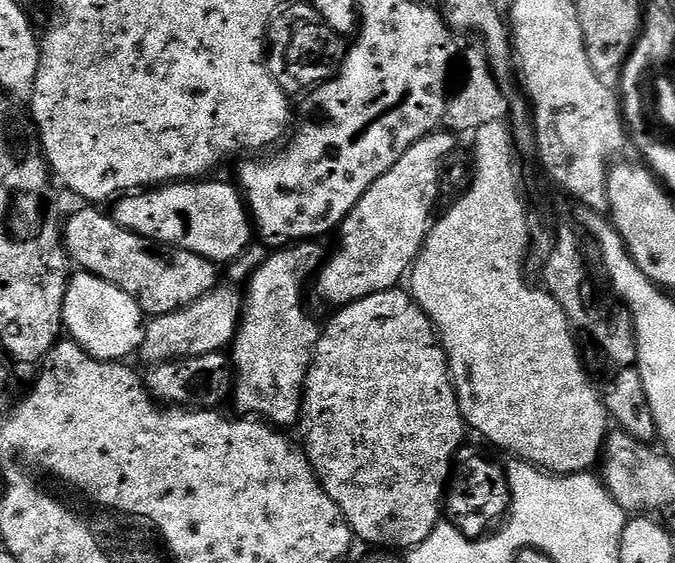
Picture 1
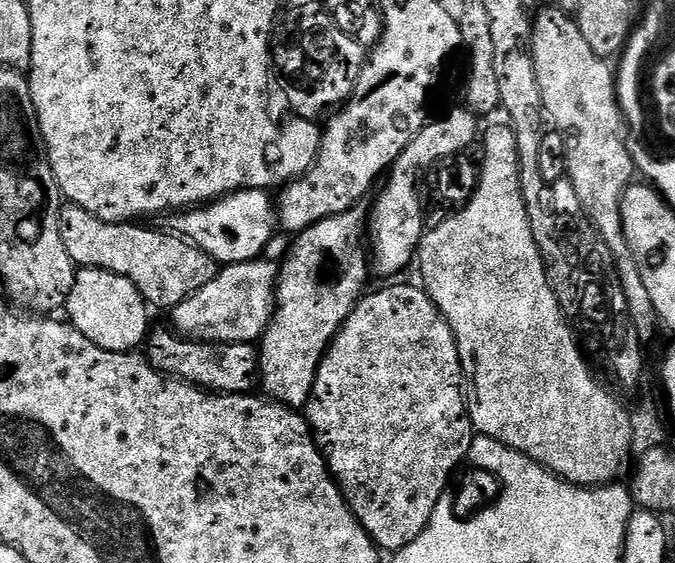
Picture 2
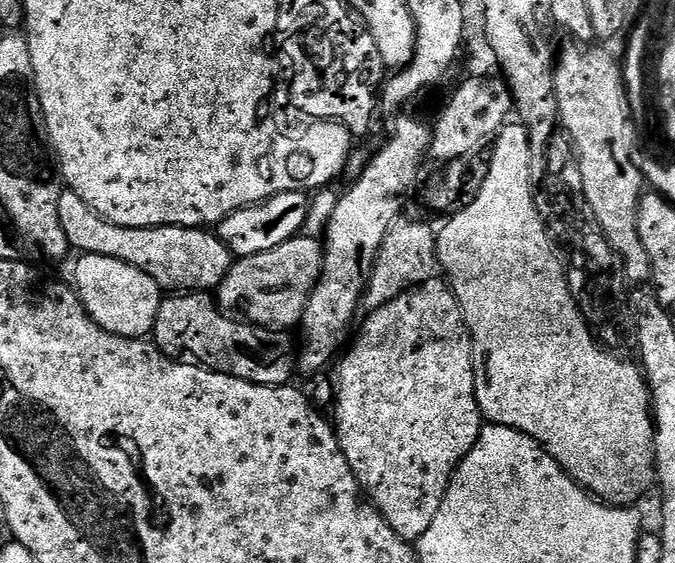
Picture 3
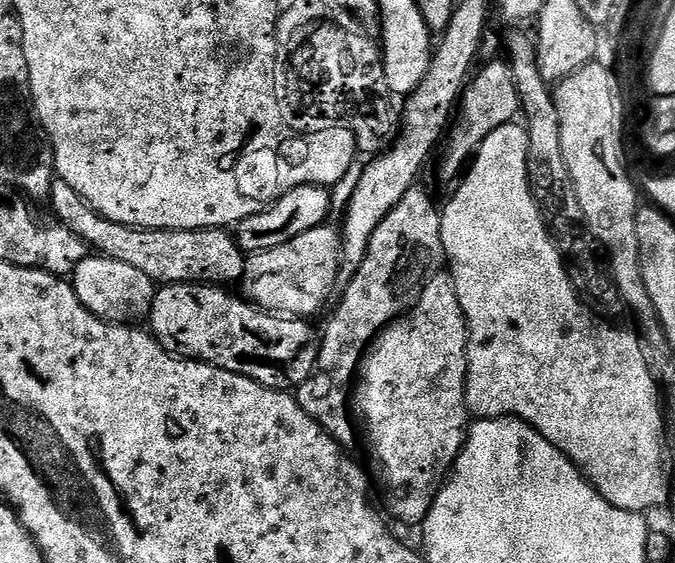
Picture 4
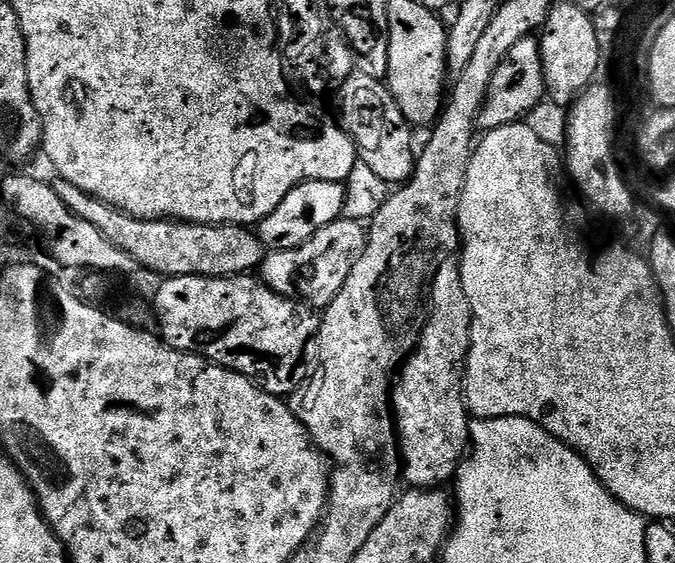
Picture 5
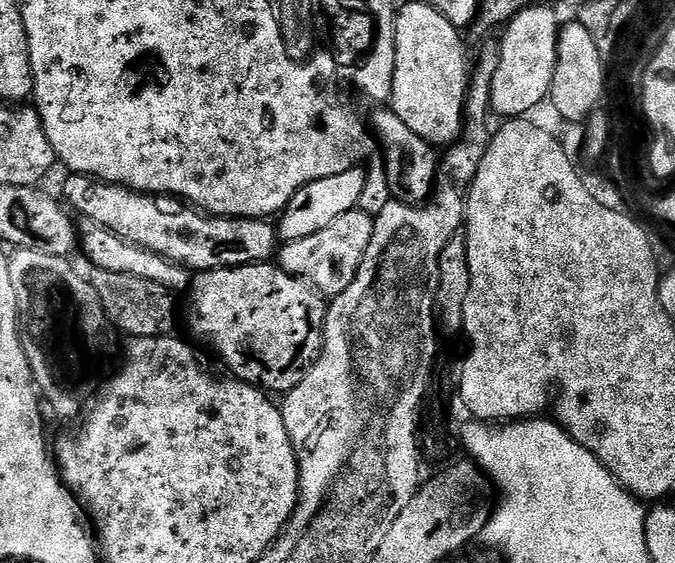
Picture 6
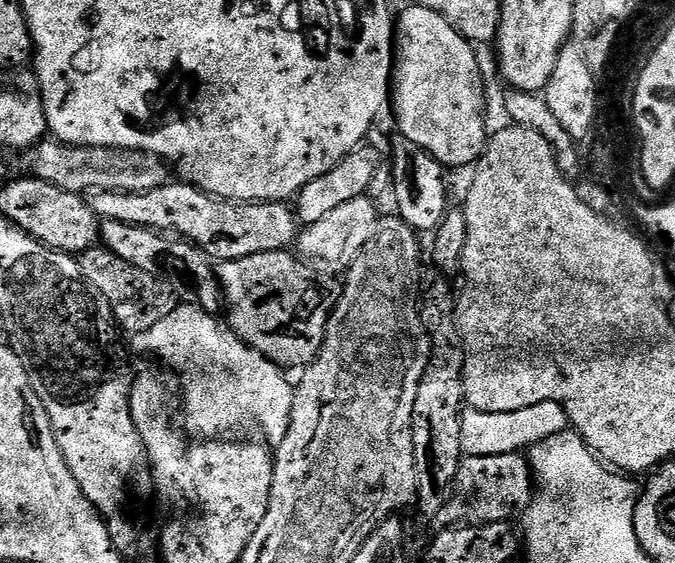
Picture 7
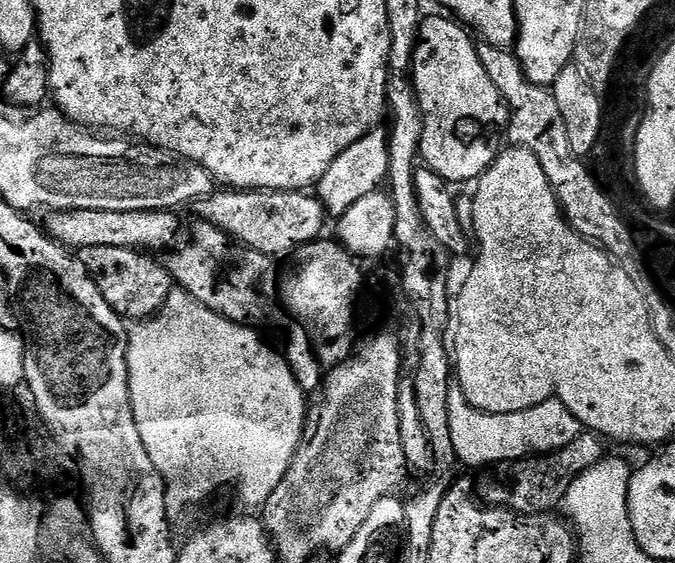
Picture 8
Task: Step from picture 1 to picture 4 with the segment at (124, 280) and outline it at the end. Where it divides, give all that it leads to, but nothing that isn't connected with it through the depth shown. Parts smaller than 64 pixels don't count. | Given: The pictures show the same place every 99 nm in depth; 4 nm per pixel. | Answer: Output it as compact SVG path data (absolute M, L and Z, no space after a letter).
M59 178L53 179L50 201L55 219L61 223L73 223L73 218L80 220L84 216L86 228L82 230L84 238L88 241L89 249L97 253L105 254L118 262L126 262L126 266L134 266L142 270L157 285L165 284L210 284L213 286L228 286L239 281L244 274L244 262L246 253L236 244L236 237L231 231L222 228L197 228L194 232L170 232L167 230L145 230L143 228L127 228L124 224L115 224L106 217L99 216L90 207L86 200L70 187L70 185Z

